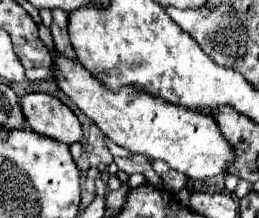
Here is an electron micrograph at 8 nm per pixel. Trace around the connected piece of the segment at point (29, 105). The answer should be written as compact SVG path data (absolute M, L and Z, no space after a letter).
M28 93L20 103L32 131L68 145L80 141L80 121L60 99L48 93Z

